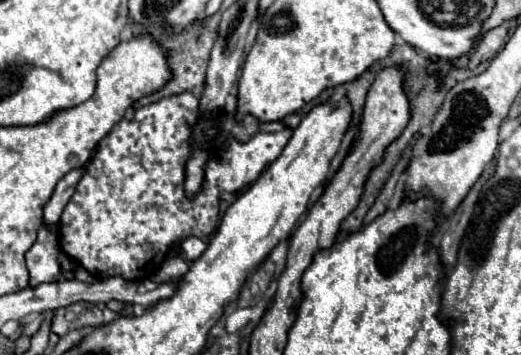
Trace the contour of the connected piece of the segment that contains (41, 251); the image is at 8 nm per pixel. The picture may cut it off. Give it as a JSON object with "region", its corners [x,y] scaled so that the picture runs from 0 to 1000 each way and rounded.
{"region":[[[84,637],[73,648],[73,676],[69,687],[54,704],[50,715],[50,749],[58,761],[58,806],[69,806],[69,800],[81,800],[81,794],[107,794],[119,783],[115,772],[115,749],[107,738],[107,721],[111,721],[111,670],[88,648]]]}

